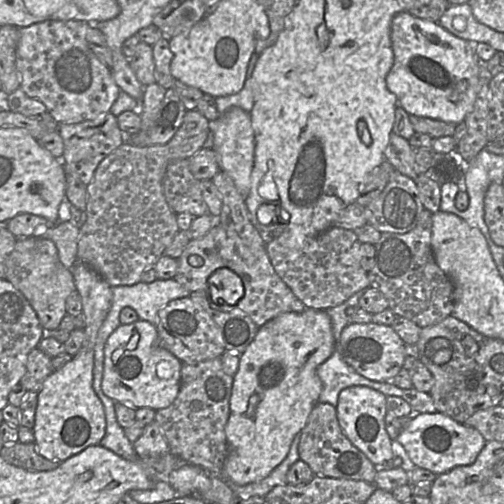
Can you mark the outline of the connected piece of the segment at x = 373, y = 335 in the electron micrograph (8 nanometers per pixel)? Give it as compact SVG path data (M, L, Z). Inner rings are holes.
M375 323L348 324L336 345L343 361L359 375L376 382L389 382L404 365L405 343L392 326Z

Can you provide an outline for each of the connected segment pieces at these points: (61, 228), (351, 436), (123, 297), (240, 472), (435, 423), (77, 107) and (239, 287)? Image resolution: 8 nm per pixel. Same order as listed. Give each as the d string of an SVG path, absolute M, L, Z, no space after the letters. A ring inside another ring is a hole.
M62 221L51 228L38 229L32 237L47 238L53 241L62 264L67 268L72 268L78 261L79 231L79 228L71 221Z
M348 387L340 392L335 407L343 434L374 465L381 465L395 457L392 451L392 440L386 430L386 398L387 396L381 392L369 387Z
M174 278L156 279L150 283L142 281L130 286L112 287L112 303L109 311L115 310L115 325L121 325L119 314L122 308L131 307L137 312L139 319L148 321L154 326L159 323L159 311L170 301L189 297L190 291Z
M307 309L301 313L283 313L261 327L248 347L239 356L239 367L233 376L230 414L225 426L227 456L221 470L223 479L247 485L267 477L288 455L291 444L306 426L318 402L322 382L317 368L335 350L332 323L324 310Z
M439 412L414 415L407 427L399 434L396 441L404 448L415 467L429 470L437 476L449 472L456 467L473 464L487 442L478 430L458 423L449 416Z
M49 20L19 28L16 69L20 88L42 102L58 124L94 120L110 112L121 89L111 69L101 62L85 40L88 22Z
M228 268L217 269L208 278L208 287L213 301L221 305L237 304L245 292L240 276Z

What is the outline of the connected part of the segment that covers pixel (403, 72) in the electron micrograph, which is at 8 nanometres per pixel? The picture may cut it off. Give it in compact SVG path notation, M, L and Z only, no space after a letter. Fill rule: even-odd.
M400 12L392 20L391 42L394 53L393 65L386 77L388 90L409 115L427 117L460 124L472 111L480 90L480 59L475 53L477 42L459 38L438 22Z

